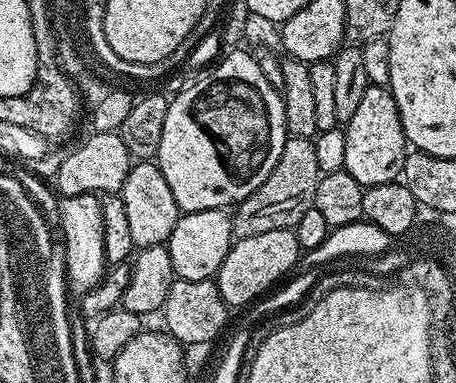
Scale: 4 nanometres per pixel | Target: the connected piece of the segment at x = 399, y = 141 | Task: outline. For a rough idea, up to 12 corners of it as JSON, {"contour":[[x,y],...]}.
{"contour":[[360,94],[344,169],[363,187],[399,180],[408,142],[396,99]]}

